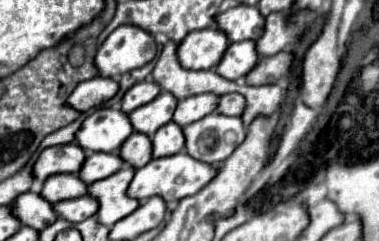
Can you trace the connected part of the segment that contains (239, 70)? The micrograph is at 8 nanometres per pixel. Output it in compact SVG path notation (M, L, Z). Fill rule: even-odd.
M255 41L231 43L221 63L215 67L215 71L225 79L237 81L239 77L245 77L257 65L257 61L259 61L259 53Z

